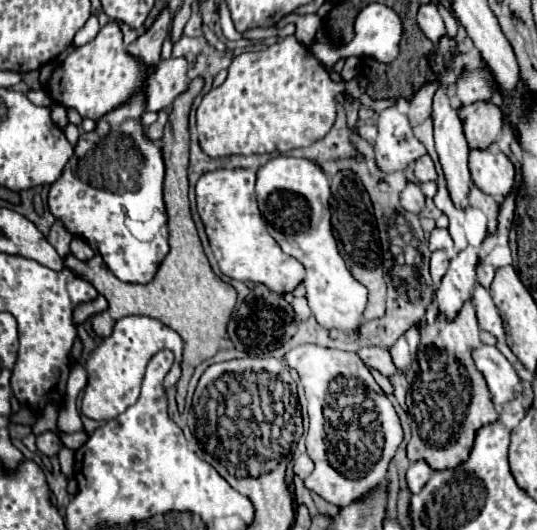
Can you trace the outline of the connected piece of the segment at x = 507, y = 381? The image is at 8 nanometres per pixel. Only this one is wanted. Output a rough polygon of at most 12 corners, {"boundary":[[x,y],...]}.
{"boundary":[[495,346],[473,352],[493,404],[515,400],[519,376]]}

